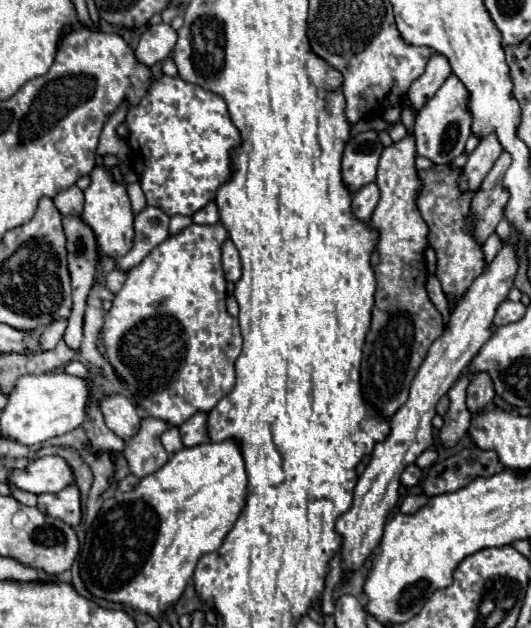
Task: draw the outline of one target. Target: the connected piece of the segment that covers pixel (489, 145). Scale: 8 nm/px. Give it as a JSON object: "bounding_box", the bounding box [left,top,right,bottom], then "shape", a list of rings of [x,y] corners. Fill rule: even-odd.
{"bounding_box":[458,136,502,192],"shape":[[[486,136],[478,144],[478,148],[468,156],[468,162],[462,168],[462,174],[460,174],[460,180],[458,180],[460,192],[478,190],[482,180],[486,178],[486,174],[490,172],[492,164],[498,160],[500,154],[502,154],[502,146],[496,140],[496,136]]]}

